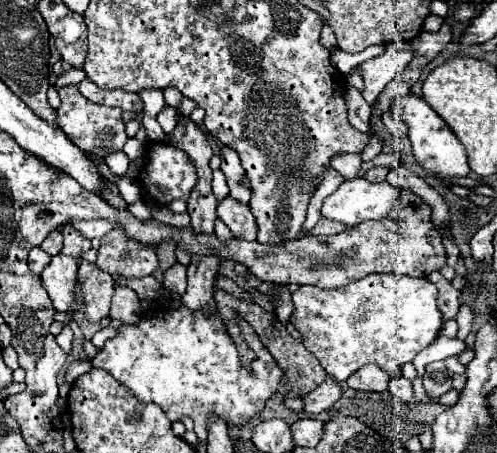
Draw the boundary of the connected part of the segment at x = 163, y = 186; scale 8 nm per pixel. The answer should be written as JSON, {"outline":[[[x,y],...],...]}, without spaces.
{"outline":[[[150,142],[150,160],[146,170],[140,174],[138,184],[142,190],[142,200],[152,206],[168,206],[172,200],[184,200],[188,202],[190,192],[194,190],[198,182],[198,174],[194,168],[194,162],[182,152],[180,148],[174,148],[168,142]]]}

